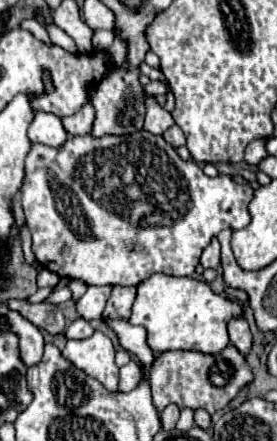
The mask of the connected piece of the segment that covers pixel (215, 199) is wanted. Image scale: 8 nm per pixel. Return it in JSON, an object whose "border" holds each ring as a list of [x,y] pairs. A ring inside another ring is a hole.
{"border":[[[140,130],[126,136],[72,136],[58,148],[32,144],[20,194],[26,224],[32,232],[32,252],[44,268],[62,278],[76,278],[96,286],[136,286],[158,272],[168,276],[192,276],[202,250],[220,230],[236,230],[250,224],[248,204],[254,190],[250,184],[238,184],[230,174],[218,174],[216,178],[206,176],[196,162],[182,160],[162,136]],[[122,176],[132,176],[132,180],[124,184]],[[74,200],[80,202],[90,226],[86,238],[78,238],[70,228],[70,208]]]}

